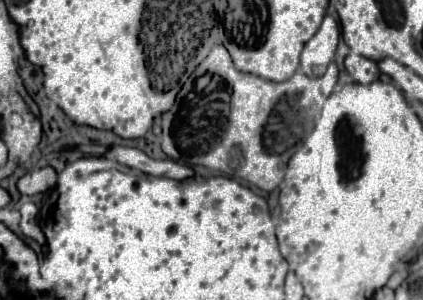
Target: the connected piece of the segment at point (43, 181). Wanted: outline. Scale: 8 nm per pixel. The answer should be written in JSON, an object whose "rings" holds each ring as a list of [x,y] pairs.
{"rings":[[[44,167],[44,169],[34,169],[28,171],[24,177],[18,179],[16,187],[22,195],[36,195],[36,193],[44,193],[48,189],[52,189],[56,185],[56,173],[52,167]]]}

